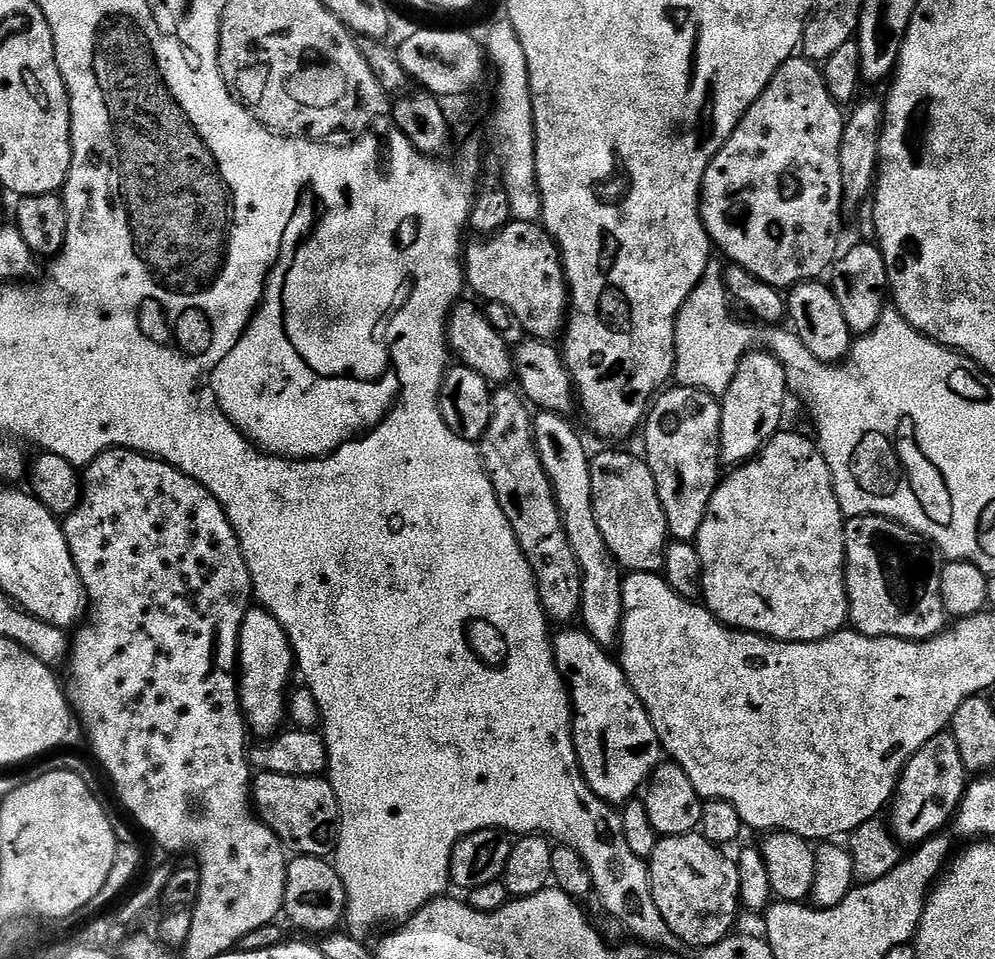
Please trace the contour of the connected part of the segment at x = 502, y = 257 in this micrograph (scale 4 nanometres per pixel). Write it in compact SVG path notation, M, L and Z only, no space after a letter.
M526 220L509 222L501 232L493 232L484 244L467 245L462 256L466 284L484 299L484 302L501 304L512 312L513 321L525 328L532 338L552 338L566 324L566 313L570 308L568 281L564 278L564 262L560 258L560 250L556 241L544 231L539 223Z

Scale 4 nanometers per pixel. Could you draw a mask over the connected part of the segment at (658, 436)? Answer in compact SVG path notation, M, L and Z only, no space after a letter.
M672 386L655 397L642 425L643 455L654 474L672 540L695 541L710 498L722 479L720 405L721 401L708 392Z

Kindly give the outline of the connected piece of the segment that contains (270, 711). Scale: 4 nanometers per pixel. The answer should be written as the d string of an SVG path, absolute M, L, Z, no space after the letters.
M249 607L240 627L238 691L240 710L244 713L247 727L251 731L253 728L257 737L268 738L281 731L280 723L286 720L286 693L292 672L294 676L292 643L288 641L284 627L263 608Z

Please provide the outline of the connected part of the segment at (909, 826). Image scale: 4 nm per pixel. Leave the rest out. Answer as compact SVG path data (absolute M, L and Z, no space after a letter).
M951 734L930 738L914 758L904 767L904 773L892 797L890 827L892 835L901 845L919 846L932 836L943 833L953 823L960 799L964 797L966 771L962 756L958 754L958 742Z

